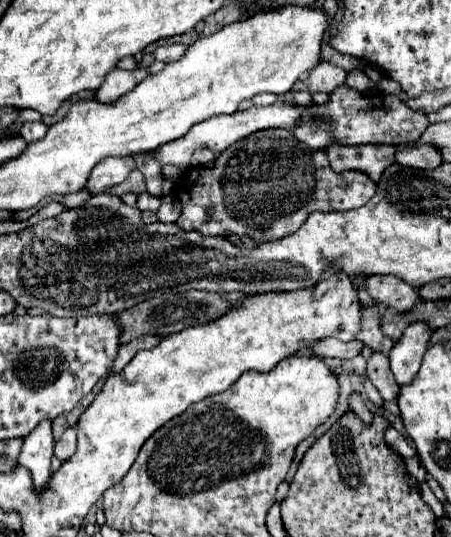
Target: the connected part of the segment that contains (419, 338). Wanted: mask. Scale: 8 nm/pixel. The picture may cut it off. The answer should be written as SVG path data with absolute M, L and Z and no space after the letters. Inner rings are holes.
M413 323L409 325L409 329L405 329L403 337L393 345L391 353L389 353L389 363L391 363L391 371L395 375L397 385L409 385L413 381L413 377L419 371L421 359L427 351L427 343L429 343L429 335L433 331L429 329L429 325L425 323Z

